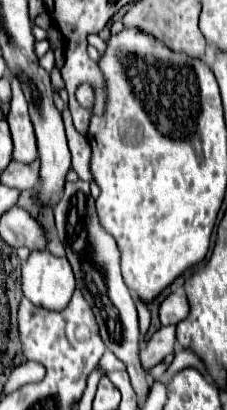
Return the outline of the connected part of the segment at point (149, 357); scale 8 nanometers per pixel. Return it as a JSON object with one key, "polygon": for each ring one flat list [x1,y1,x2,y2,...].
{"polygon":[[162,326,142,348,140,348,140,362,142,368,148,370,162,362,166,354,176,350,176,326]]}

